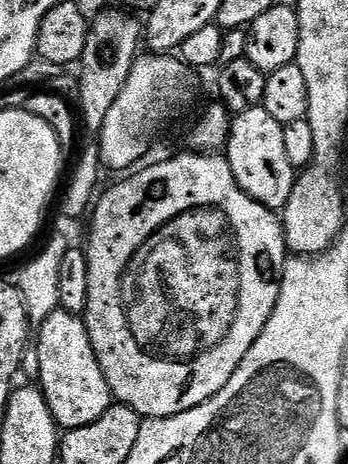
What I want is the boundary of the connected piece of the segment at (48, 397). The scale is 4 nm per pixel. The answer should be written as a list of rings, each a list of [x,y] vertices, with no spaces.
[[[62,310],[49,314],[45,322],[38,325],[33,352],[34,348],[35,360],[39,363],[37,387],[49,406],[49,414],[53,414],[60,429],[80,428],[89,426],[89,422],[97,422],[97,418],[101,418],[101,414],[111,407],[113,397],[97,362],[84,317]]]

